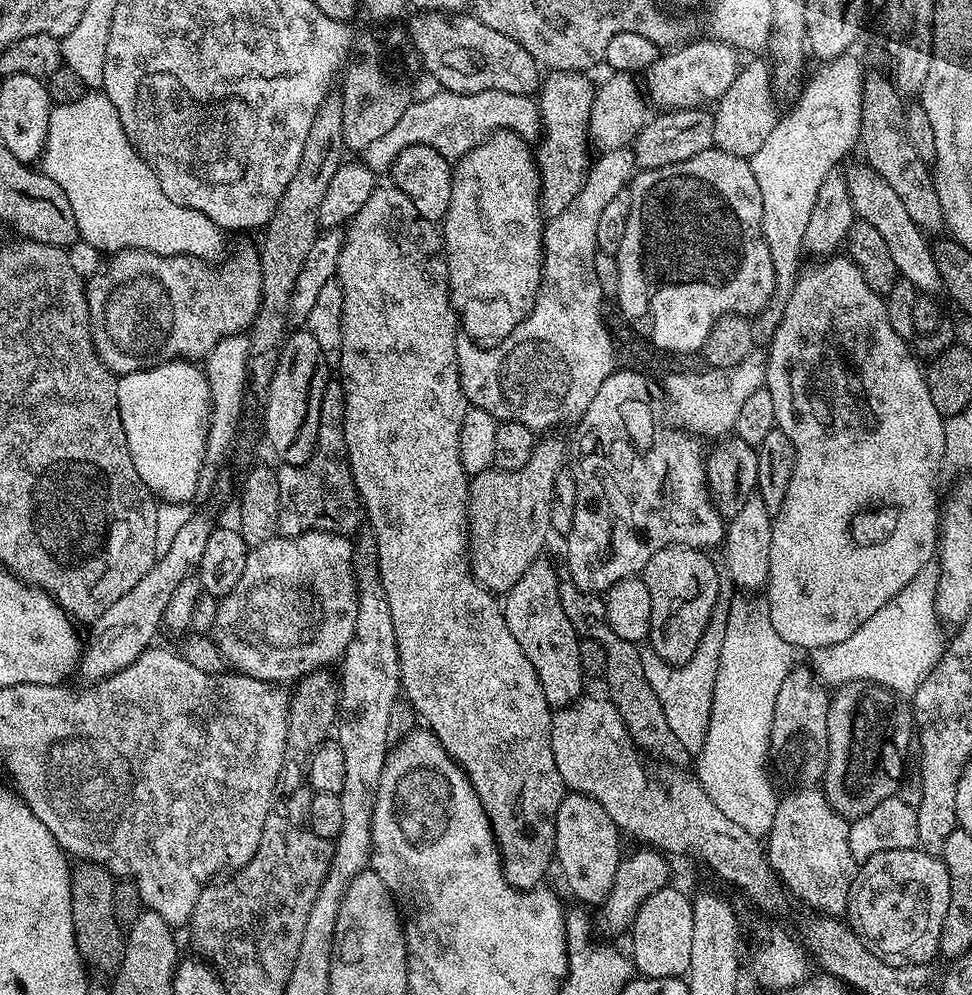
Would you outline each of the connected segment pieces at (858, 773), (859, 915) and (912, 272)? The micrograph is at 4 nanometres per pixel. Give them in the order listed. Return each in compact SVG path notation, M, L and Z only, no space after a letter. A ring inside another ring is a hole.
M851 680L831 693L828 702L828 773L822 790L839 816L853 821L874 810L878 802L897 795L896 783L904 776L908 743L914 740L911 707L897 693L869 680Z
M919 847L907 848L906 850L886 850L882 854L874 854L870 859L863 861L859 865L856 877L852 883L852 889L848 895L848 906L846 909L846 920L853 932L868 945L875 956L882 958L882 962L893 964L899 968L910 968L913 966L931 965L932 959L937 959L940 951L940 935L942 926L946 918L946 910L950 906L950 874L948 867L944 864L940 856L931 856L929 852L921 850Z
M871 170L849 175L847 182L852 209L856 211L859 219L870 222L870 226L874 226L874 230L882 234L886 246L890 246L890 258L894 258L897 273L911 282L917 293L936 294L936 291L939 293L944 283L938 274L938 266L932 261L930 242L924 238L925 233L914 222L914 218L910 218L910 210L902 206L902 198L898 198L898 194L894 194L894 189L886 182L882 182L877 172Z

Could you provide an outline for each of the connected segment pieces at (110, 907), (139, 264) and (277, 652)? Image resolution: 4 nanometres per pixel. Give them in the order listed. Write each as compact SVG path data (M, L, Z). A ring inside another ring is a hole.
M80 862L72 868L72 921L74 922L74 938L80 951L80 958L89 969L96 972L115 973L120 967L124 957L124 942L126 939L125 929L120 927L118 918L114 918L114 901L118 895L118 889L114 885L112 873L96 864Z
M253 247L253 249L248 248L245 250L245 252L238 253L237 256L234 256L230 260L226 261L225 264L221 266L221 268L212 268L216 266L209 266L207 263L205 263L205 261L197 260L194 256L159 256L158 254L154 254L153 252L147 252L146 250L142 250L141 248L122 248L119 252L115 253L115 255L113 255L109 260L112 261L110 261L109 264L101 270L101 272L94 273L93 276L90 278L87 277L84 293L86 294L86 302L88 303L88 309L90 310L92 344L94 347L96 347L96 353L100 355L101 362L104 363L105 366L107 366L109 372L115 374L117 377L134 374L135 372L141 372L142 370L146 370L147 368L156 368L159 366L159 364L169 364L172 360L187 360L189 362L203 361L226 338L247 333L249 329L251 329L252 324L255 323L256 315L260 313L260 303L262 302L262 270L260 269L260 257L255 247Z
M303 532L301 536L277 535L275 540L251 549L238 586L216 606L210 639L224 656L225 665L255 680L285 682L323 669L331 660L339 661L356 634L358 618L358 576L352 573L352 542L331 532Z

